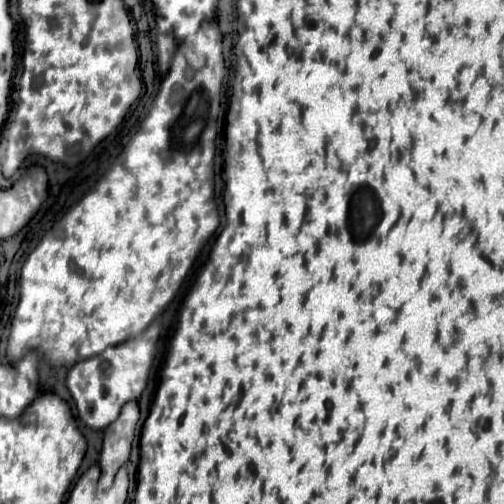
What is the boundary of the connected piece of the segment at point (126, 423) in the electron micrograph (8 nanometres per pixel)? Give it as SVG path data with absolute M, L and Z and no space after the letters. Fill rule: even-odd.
M131 400L131 404L123 404L123 412L119 412L119 420L115 420L111 428L103 430L103 446L99 458L101 488L107 488L113 482L117 470L129 460L137 420L139 420L139 406L135 400Z

